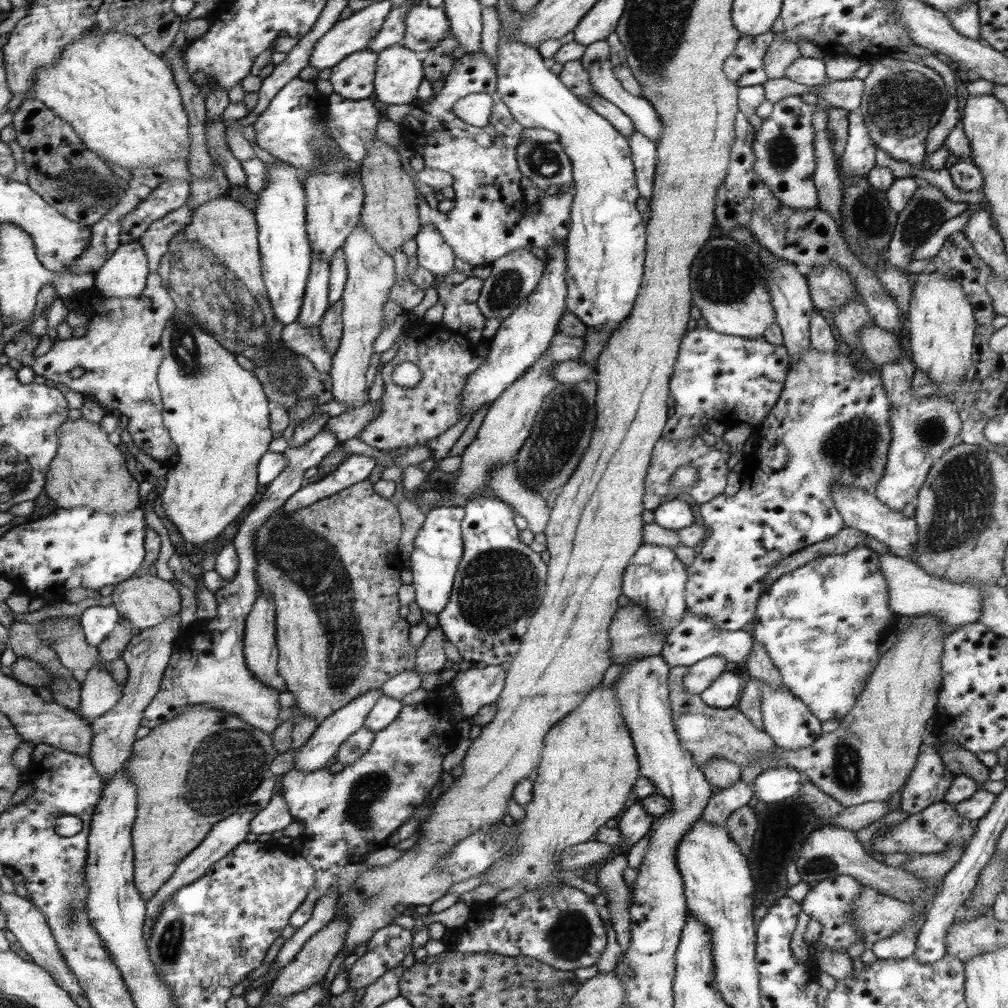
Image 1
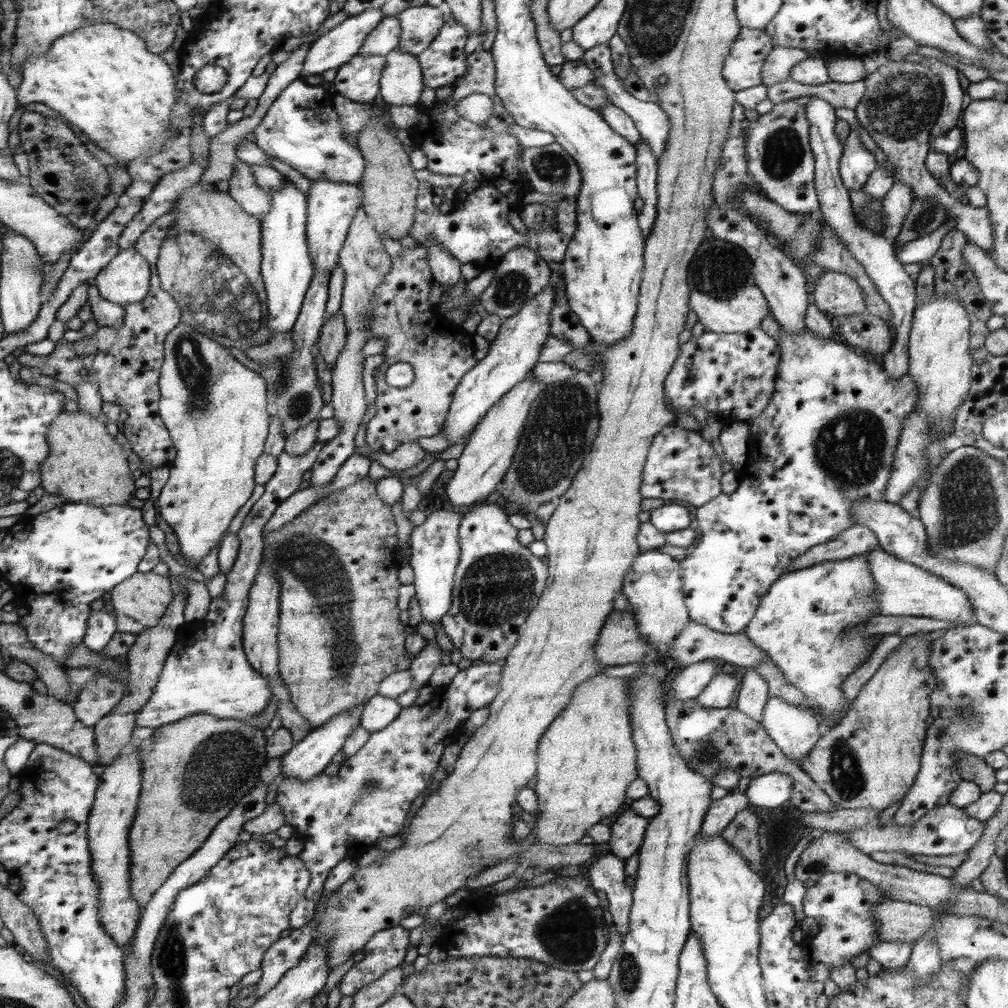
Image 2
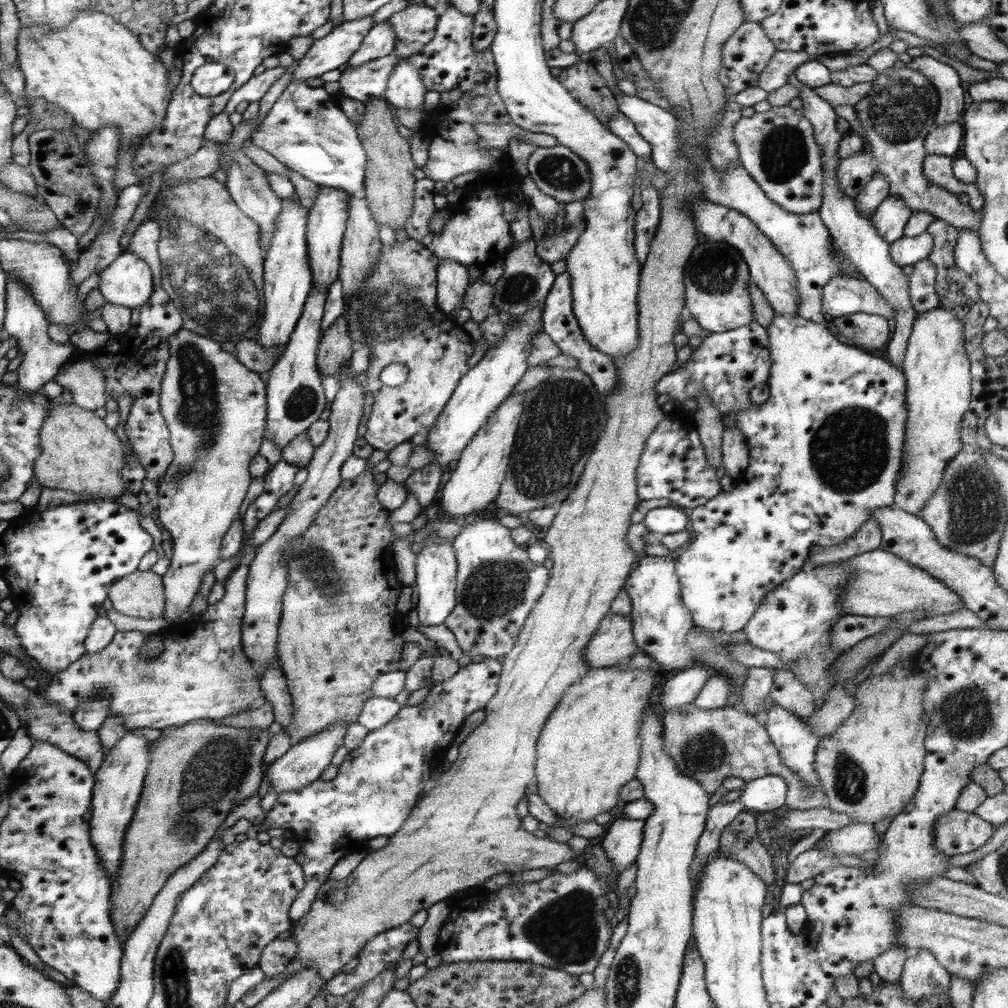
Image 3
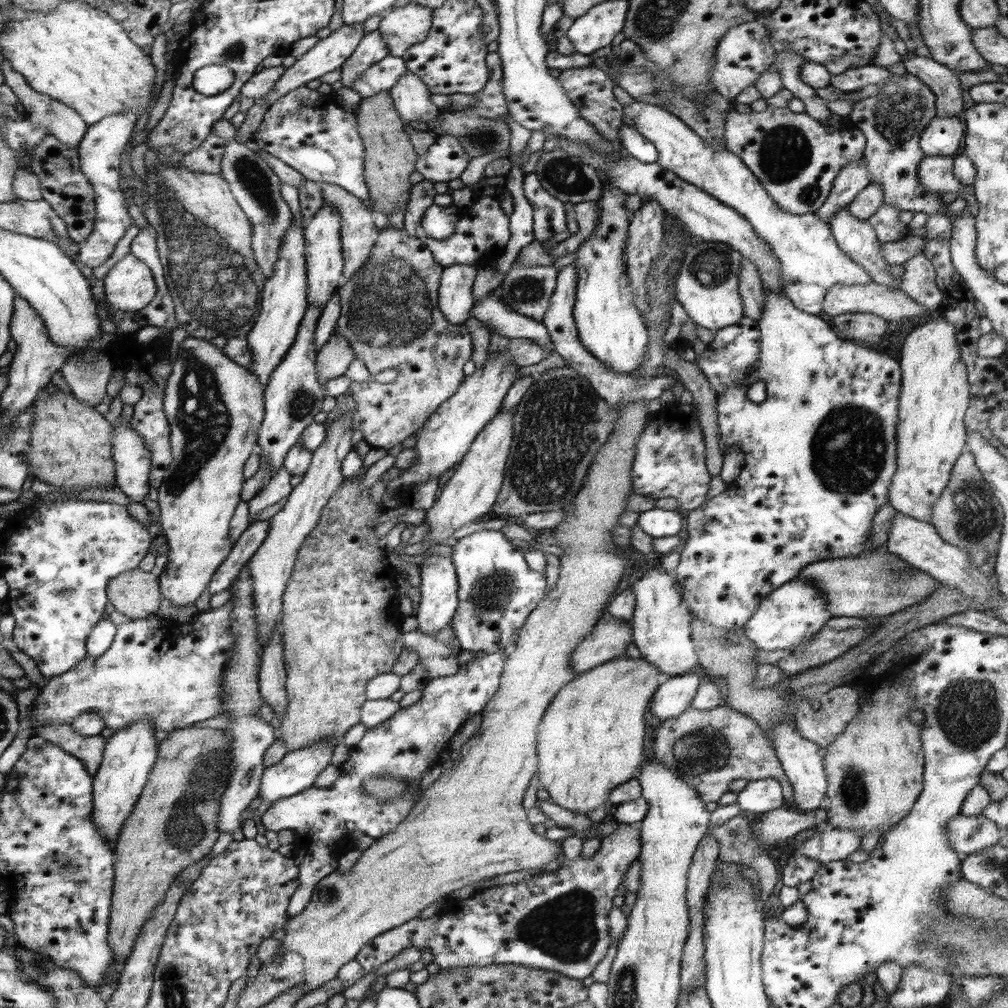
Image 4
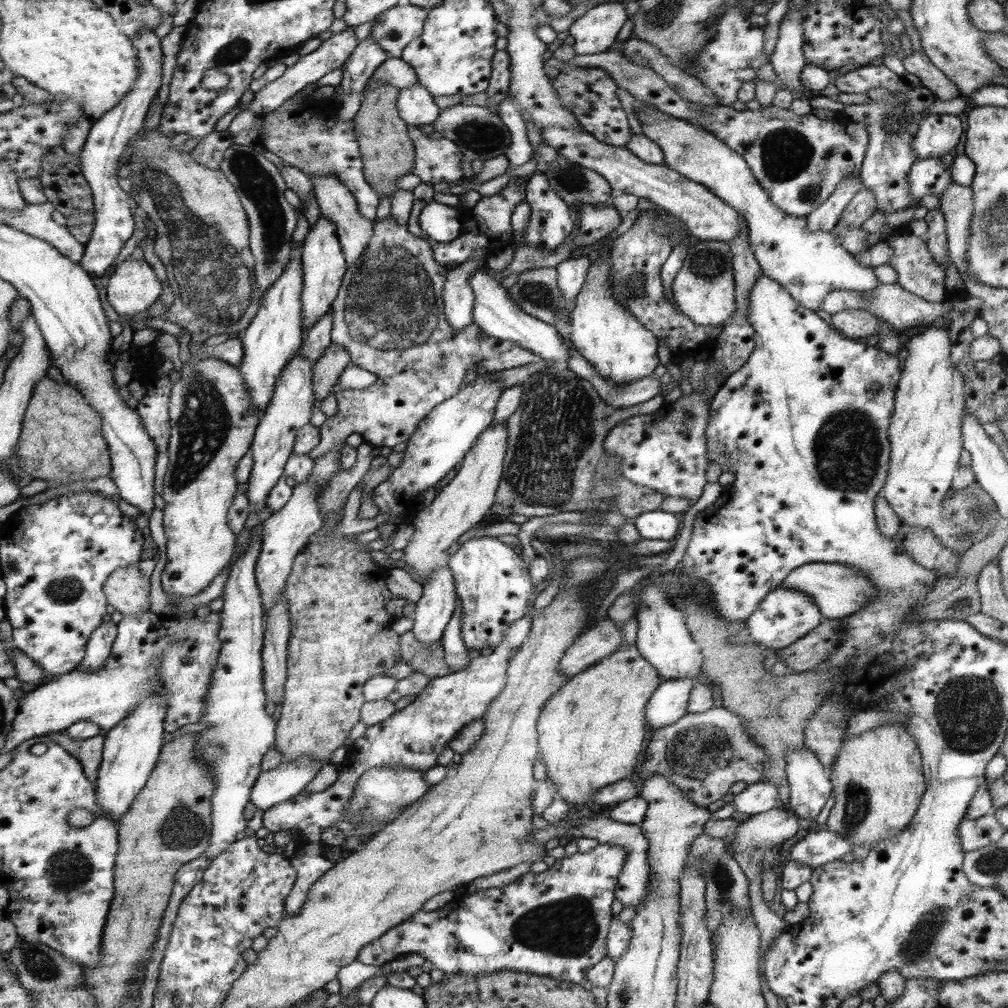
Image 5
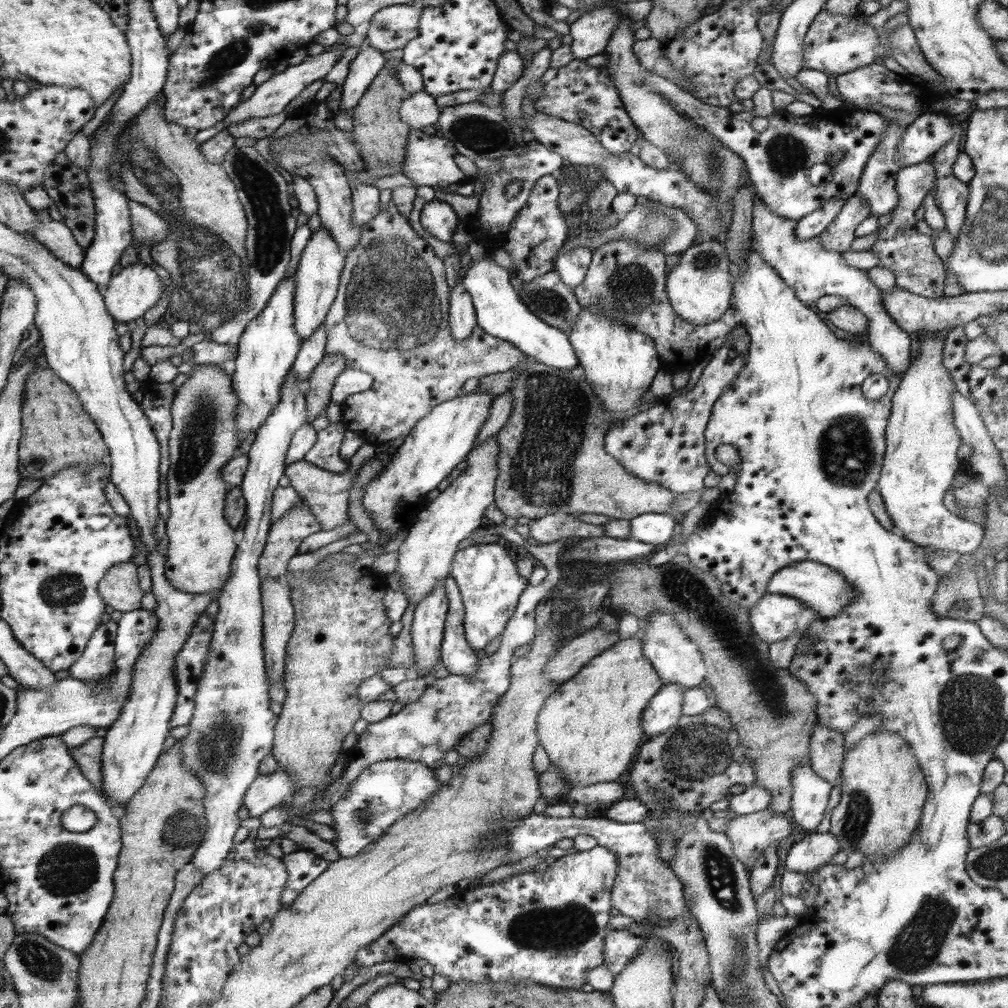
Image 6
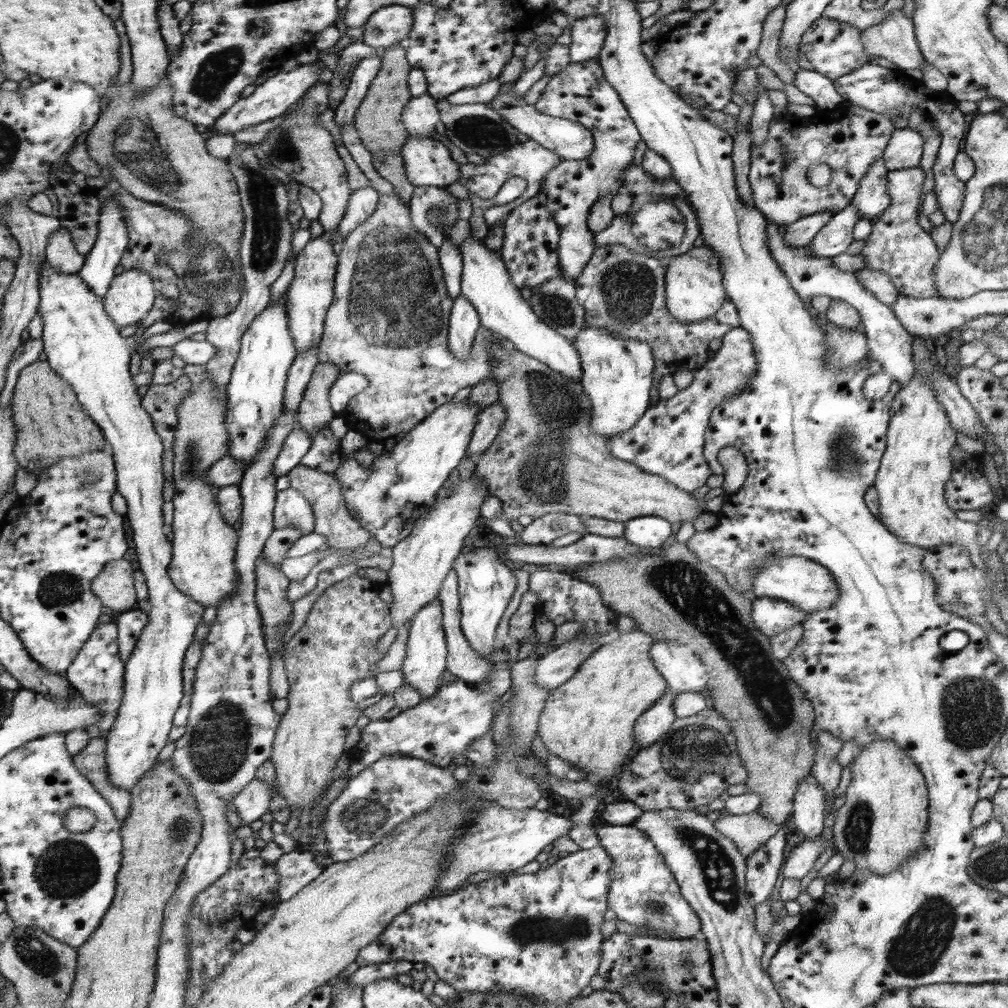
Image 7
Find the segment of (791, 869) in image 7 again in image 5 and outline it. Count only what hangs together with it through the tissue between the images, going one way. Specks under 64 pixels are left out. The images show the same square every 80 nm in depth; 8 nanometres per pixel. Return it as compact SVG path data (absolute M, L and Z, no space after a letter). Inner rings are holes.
M812 828L791 848L789 860L816 869L827 862L840 860L844 854L851 852L853 847L846 837L837 832L827 828L824 831Z

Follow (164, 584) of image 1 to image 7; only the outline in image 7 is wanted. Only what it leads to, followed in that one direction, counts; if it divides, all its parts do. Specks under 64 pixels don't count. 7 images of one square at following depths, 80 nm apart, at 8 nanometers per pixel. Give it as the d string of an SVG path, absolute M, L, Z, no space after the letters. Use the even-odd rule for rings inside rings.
M121 558L108 562L103 572L91 581L91 589L95 591L103 606L112 608L116 613L129 611L136 606L134 568L130 561Z

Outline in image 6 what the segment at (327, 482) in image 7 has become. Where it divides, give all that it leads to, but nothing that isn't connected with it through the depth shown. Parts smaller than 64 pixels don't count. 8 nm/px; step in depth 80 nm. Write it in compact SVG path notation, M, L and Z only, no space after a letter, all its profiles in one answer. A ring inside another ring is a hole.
M365 443L360 446L351 458L349 467L341 474L324 470L304 460L298 460L298 462L285 466L285 475L290 479L290 486L296 490L303 502L311 508L321 524L321 530L332 530L350 520L348 516L348 496L349 490L353 486L352 475L354 475L354 472L358 472L369 458L376 456L376 451L377 445L375 444Z

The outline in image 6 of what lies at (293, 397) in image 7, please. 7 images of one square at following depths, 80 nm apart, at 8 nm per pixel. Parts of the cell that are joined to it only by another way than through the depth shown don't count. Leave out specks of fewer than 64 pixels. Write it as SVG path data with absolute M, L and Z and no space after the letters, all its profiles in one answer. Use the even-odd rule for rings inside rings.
M323 324L308 340L303 340L295 364L291 368L295 377L305 384L311 370L314 370L326 355L324 351L326 347L326 328L324 327Z

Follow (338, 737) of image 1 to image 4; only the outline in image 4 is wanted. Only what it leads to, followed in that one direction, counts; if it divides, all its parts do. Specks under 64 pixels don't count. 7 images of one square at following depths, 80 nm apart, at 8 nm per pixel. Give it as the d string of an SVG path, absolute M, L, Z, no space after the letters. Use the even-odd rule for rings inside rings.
M318 742L314 746L288 752L281 762L266 767L263 770L263 778L259 788L259 796L262 802L270 801L273 803L275 800L280 800L280 798L293 797L295 794L300 794L307 788L314 786L318 774L331 764L334 749L335 746L328 744L328 742Z

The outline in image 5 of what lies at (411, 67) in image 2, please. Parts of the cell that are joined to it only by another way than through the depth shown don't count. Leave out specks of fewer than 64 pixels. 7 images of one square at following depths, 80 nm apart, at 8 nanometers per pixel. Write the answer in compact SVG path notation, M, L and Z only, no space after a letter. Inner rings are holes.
M416 81L408 88L399 89L396 106L400 118L406 124L432 124L438 118L441 109L434 103L434 95Z

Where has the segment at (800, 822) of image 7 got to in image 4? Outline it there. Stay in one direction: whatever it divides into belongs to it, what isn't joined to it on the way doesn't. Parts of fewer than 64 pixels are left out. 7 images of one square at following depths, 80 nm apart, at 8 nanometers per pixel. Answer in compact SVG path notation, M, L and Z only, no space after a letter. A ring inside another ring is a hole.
M776 724L773 728L773 748L776 757L781 763L788 780L791 782L795 799L792 808L802 812L812 812L820 809L822 799L827 796L827 774L824 770L824 758L820 748L810 740L806 740L799 734L799 730L790 724Z

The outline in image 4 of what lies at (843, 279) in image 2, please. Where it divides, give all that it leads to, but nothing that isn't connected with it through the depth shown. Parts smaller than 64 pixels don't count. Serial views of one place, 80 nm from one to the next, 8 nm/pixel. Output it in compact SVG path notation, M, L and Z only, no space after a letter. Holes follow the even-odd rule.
M874 281L868 284L835 284L828 289L823 300L822 312L838 316L848 312L868 312L884 318L888 322L900 322L900 320L912 320L916 316L924 316L926 310L921 304L916 304L907 294L904 294L900 288L889 288L876 284Z

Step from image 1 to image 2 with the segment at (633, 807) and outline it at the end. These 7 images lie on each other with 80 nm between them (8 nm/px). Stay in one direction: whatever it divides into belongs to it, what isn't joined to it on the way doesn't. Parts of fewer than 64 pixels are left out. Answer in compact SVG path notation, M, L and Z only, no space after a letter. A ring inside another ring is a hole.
M626 807L618 820L614 822L614 826L610 828L611 839L606 843L610 844L612 854L626 862L630 856L639 852L648 822L648 818Z

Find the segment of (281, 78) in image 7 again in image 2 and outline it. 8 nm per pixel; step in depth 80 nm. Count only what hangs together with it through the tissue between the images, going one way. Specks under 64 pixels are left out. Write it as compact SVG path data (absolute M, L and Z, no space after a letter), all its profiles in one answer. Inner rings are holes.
M368 9L359 15L347 17L343 22L319 36L311 43L308 54L304 59L303 77L306 78L310 74L321 75L325 70L338 68L342 63L348 62L358 55L360 47L369 32L372 32L372 29L378 26L383 17L382 9Z

